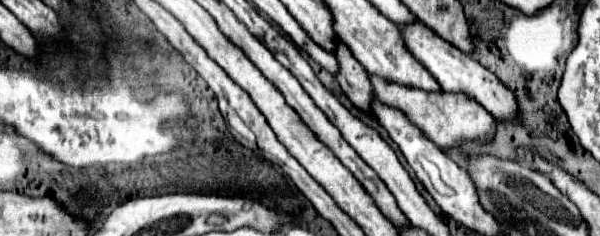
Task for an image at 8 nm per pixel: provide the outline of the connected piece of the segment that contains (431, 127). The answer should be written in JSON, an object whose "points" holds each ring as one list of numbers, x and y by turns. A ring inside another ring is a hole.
{"points":[[369,74,369,80,373,84,373,90,377,92,379,100,385,104,391,104,407,114,407,118,421,128,429,140,433,140,439,148,457,148,461,146,461,140,477,138,477,140,489,140,493,136,493,116,481,108,473,98,465,96,465,92,425,92,419,88,409,88,403,84,391,84,381,80,379,76]]}

